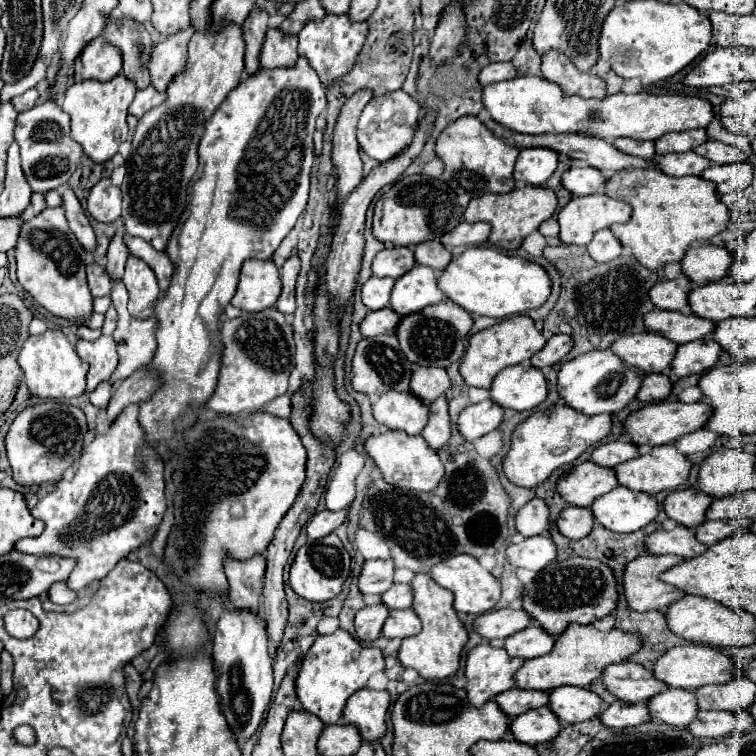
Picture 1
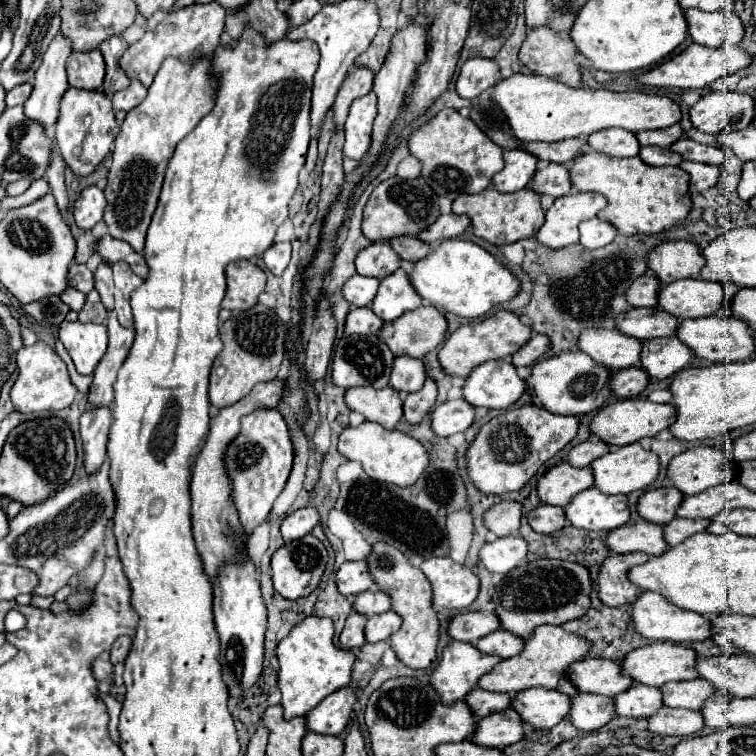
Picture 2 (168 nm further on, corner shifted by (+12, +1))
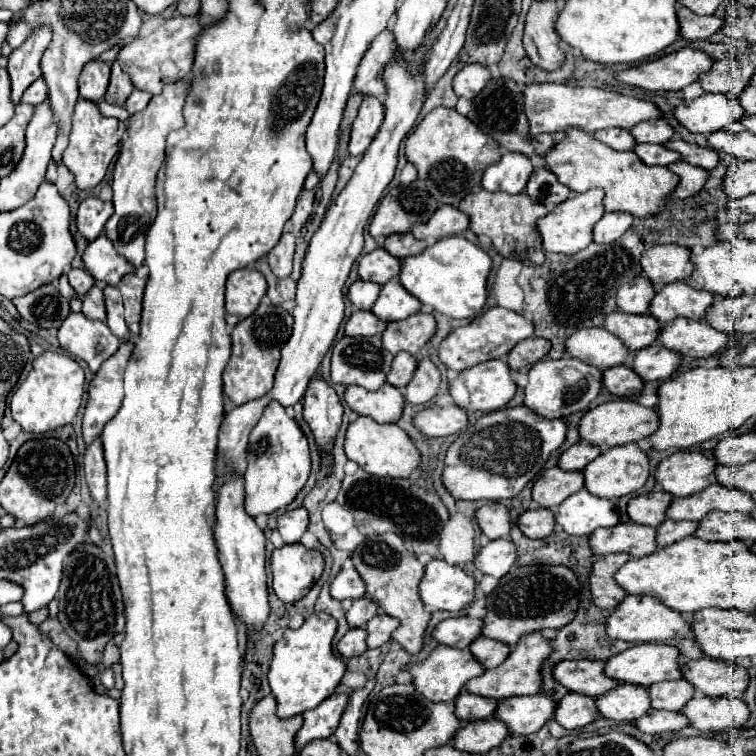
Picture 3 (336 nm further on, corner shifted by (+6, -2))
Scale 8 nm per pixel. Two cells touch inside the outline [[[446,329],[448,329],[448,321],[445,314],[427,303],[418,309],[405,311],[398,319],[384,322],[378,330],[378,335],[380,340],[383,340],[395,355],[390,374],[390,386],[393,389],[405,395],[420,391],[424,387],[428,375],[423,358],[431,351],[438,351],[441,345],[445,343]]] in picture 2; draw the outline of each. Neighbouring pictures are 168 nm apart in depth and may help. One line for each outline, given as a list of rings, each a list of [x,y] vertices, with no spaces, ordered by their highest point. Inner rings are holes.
[[[427,303],[412,311],[405,311],[398,319],[384,322],[378,335],[380,340],[386,343],[386,346],[392,350],[395,357],[406,355],[415,359],[423,360],[431,351],[438,351],[445,343],[446,329],[448,321],[445,314],[436,307]]]
[[[403,355],[394,359],[390,386],[402,395],[415,393],[424,387],[427,377],[423,360]]]

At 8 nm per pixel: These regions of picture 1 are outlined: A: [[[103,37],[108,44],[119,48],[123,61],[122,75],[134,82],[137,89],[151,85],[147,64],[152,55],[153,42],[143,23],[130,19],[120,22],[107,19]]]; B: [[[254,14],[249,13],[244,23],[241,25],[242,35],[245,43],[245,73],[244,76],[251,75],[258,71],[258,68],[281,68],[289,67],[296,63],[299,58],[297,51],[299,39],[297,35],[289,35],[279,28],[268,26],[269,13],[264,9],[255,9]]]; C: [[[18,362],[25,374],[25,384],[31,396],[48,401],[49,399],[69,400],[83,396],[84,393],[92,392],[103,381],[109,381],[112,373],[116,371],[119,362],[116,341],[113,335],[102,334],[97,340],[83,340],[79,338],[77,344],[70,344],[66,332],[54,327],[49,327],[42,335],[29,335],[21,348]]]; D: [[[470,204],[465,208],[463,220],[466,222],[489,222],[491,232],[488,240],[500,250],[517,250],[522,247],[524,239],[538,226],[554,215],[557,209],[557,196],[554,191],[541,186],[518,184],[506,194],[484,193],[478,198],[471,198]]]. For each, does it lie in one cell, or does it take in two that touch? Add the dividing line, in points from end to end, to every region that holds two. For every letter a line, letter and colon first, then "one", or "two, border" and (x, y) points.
A: one
B: two, border (269, 27), (265, 32), (259, 50), (258, 63), (260, 67)
C: two, border (75, 346), (77, 355), (88, 365), (85, 392)
D: one

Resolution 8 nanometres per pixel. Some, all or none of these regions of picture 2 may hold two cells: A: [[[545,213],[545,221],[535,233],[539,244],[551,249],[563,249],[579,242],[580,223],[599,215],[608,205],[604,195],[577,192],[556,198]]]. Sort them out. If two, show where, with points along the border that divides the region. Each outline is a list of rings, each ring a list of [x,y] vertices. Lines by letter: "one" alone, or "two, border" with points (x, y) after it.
A: one

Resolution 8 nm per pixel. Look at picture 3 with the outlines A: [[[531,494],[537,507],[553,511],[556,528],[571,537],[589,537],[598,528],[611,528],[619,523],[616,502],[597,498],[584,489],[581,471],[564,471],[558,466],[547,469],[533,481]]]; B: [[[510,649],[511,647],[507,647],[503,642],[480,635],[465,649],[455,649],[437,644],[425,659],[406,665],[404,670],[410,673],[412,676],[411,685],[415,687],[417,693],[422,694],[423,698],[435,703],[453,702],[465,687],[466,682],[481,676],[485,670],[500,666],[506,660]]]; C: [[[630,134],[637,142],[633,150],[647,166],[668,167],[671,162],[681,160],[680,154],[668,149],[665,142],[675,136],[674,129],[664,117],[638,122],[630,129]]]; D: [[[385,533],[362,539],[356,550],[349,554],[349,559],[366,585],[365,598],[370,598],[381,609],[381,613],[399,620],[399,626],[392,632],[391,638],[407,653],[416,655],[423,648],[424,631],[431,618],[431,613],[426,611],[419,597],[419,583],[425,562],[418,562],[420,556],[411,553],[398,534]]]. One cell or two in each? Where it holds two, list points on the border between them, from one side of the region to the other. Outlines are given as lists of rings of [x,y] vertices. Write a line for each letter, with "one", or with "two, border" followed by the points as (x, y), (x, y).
A: two, border (583, 489), (568, 495), (553, 511)
B: two, border (468, 647), (475, 659), (485, 669)
C: two, border (637, 143), (659, 143), (664, 145)
D: one

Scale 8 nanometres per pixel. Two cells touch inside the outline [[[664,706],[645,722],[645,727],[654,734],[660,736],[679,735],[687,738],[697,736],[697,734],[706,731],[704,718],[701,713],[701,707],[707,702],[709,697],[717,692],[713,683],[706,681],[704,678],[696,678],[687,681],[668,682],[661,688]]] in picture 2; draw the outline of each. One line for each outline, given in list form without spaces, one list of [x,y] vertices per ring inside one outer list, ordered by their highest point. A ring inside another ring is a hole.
[[[704,678],[668,682],[661,688],[664,706],[701,710],[704,702],[717,692],[713,683]]]
[[[662,706],[656,715],[645,722],[645,727],[660,736],[679,735],[687,738],[706,731],[701,710]]]

